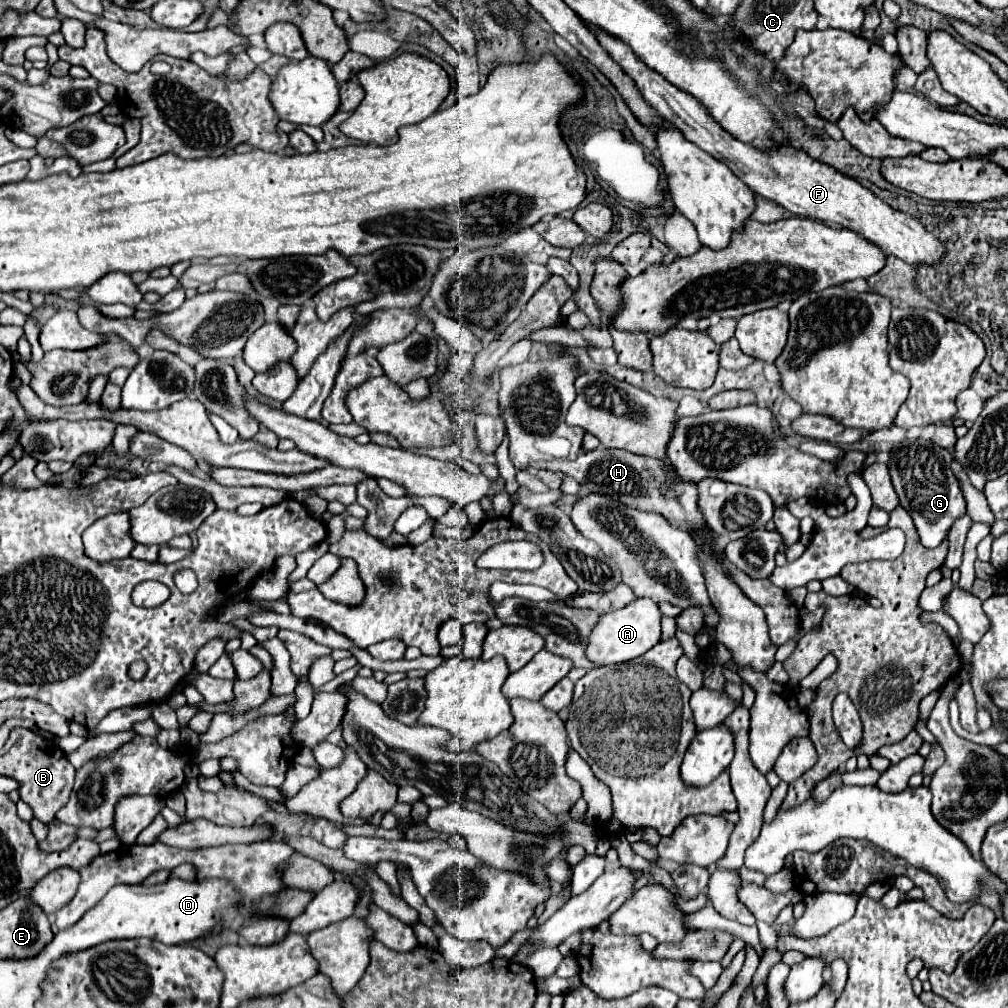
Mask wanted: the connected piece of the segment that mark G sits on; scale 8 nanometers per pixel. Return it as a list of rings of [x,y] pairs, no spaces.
[[[905,439],[897,443],[889,455],[889,475],[901,505],[913,517],[921,543],[925,547],[937,547],[945,539],[953,521],[965,513],[961,483],[957,483],[957,477],[951,471],[951,463],[955,459],[953,453],[949,449],[937,447],[933,441]]]

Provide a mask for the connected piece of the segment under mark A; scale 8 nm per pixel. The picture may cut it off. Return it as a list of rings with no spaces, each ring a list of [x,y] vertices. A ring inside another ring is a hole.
[[[635,599],[635,601],[627,603],[623,609],[611,611],[597,621],[597,625],[593,627],[593,631],[589,635],[585,655],[597,667],[611,665],[611,663],[623,663],[623,661],[631,661],[635,657],[643,655],[659,641],[661,641],[661,611],[659,611],[659,607],[649,599]]]

